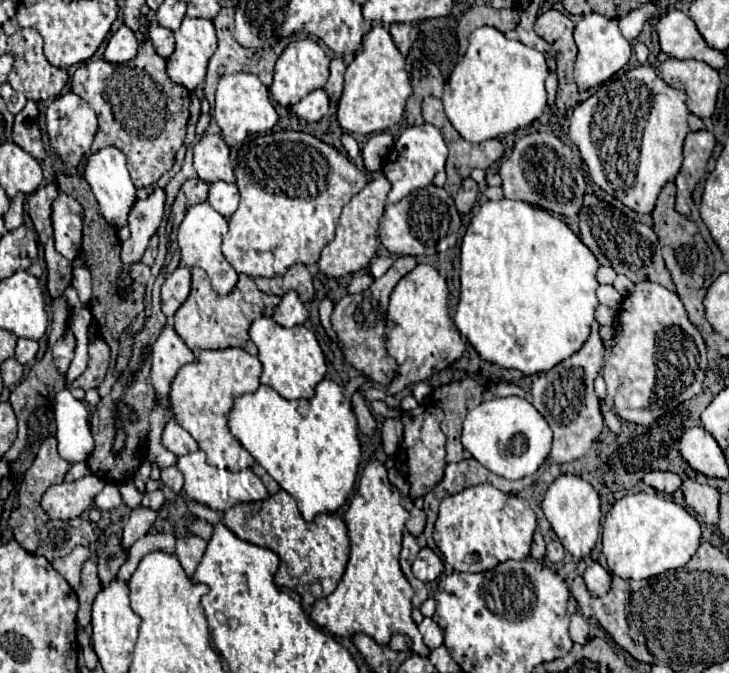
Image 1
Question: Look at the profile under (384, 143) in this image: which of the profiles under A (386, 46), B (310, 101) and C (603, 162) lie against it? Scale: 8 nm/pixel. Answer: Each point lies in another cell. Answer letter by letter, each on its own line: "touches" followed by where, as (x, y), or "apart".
A: touches (380, 131)
B: apart
C: apart

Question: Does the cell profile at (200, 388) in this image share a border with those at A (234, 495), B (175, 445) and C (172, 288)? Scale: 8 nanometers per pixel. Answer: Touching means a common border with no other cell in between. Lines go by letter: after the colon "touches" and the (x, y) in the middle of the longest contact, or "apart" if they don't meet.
A: touches (213, 464)
B: touches (187, 431)
C: apart

